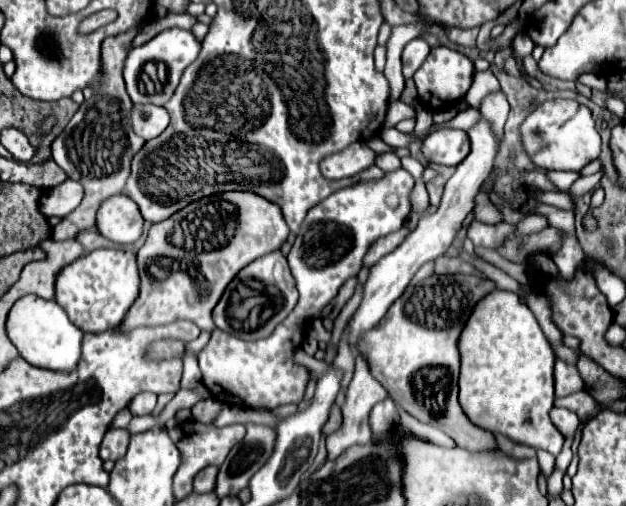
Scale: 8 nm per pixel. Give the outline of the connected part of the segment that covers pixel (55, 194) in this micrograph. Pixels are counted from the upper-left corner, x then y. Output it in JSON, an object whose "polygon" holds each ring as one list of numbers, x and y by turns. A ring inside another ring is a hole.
{"polygon":[[67,178,63,184,43,192,41,212,45,216,61,216,63,218,81,204,83,194,85,194,85,190,81,188,81,184,77,180]]}

